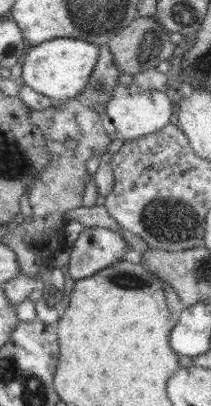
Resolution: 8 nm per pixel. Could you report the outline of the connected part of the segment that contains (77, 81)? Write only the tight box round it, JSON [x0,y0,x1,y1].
[21,38,99,101]

